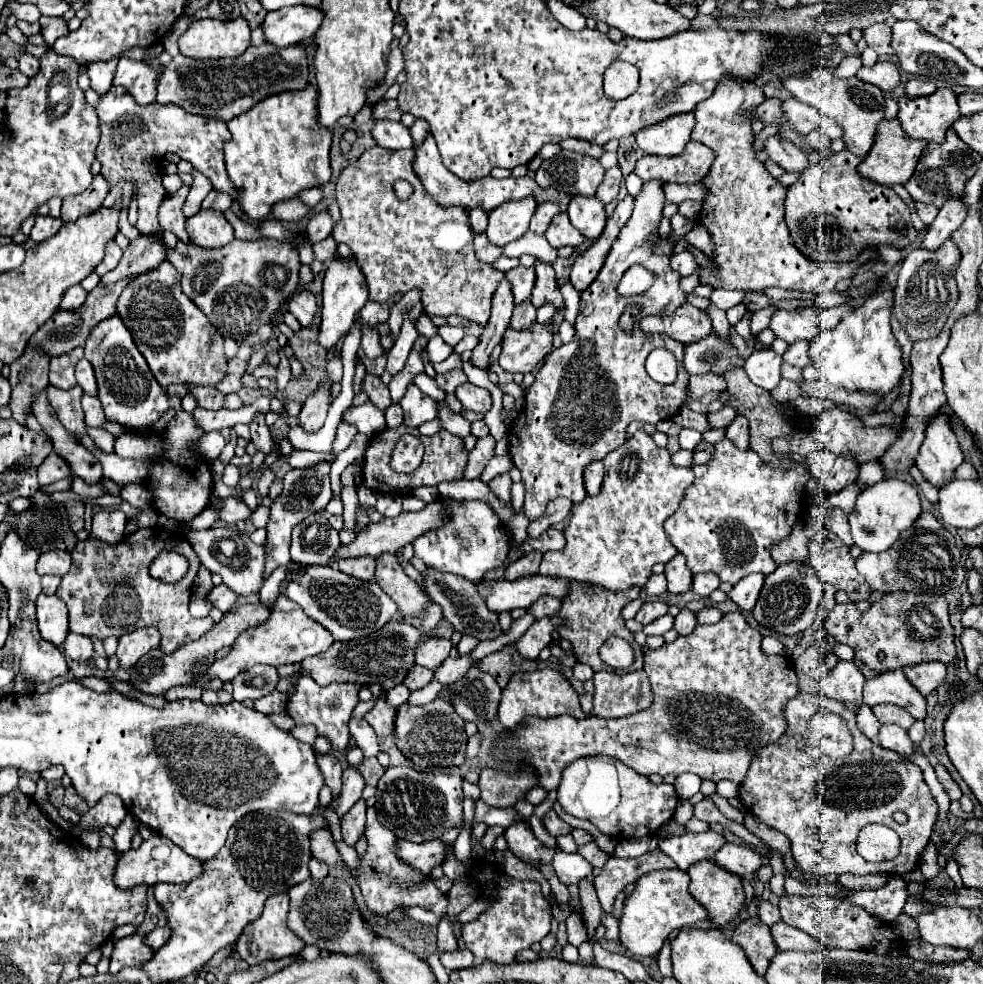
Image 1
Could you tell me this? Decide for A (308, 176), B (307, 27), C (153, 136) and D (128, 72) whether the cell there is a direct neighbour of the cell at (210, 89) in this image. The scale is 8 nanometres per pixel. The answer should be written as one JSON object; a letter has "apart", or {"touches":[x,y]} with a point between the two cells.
{"A":{"touches":[264,99]},"B":{"touches":[283,47]},"C":{"touches":[192,113]},"D":{"touches":[156,86]}}

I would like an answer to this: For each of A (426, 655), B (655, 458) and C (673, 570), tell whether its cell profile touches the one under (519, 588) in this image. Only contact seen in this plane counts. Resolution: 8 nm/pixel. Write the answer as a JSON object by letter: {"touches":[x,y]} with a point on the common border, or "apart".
{"A":"apart","B":{"touches":[556,575]},"C":"apart"}

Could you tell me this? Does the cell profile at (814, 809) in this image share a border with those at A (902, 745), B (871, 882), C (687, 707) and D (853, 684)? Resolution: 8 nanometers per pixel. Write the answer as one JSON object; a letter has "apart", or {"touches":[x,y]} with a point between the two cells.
{"A":{"touches":[891,749]},"B":{"touches":[865,874]},"C":{"touches":[771,743]},"D":{"touches":[834,699]}}

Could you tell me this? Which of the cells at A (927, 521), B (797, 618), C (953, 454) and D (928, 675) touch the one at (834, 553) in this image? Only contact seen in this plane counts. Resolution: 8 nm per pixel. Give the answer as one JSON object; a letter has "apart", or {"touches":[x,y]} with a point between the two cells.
{"A":{"touches":[862,575]},"B":{"touches":[817,574]},"C":"apart","D":"apart"}

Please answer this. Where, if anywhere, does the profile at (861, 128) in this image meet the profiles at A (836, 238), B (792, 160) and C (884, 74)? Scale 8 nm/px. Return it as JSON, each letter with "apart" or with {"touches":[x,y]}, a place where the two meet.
{"A":{"touches":[854,153]},"B":"apart","C":{"touches":[871,83]}}

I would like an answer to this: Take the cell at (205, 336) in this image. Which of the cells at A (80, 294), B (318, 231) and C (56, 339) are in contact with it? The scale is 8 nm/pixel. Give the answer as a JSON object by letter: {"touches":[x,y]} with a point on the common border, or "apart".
{"A":"apart","B":"apart","C":{"touches":[121,294]}}

